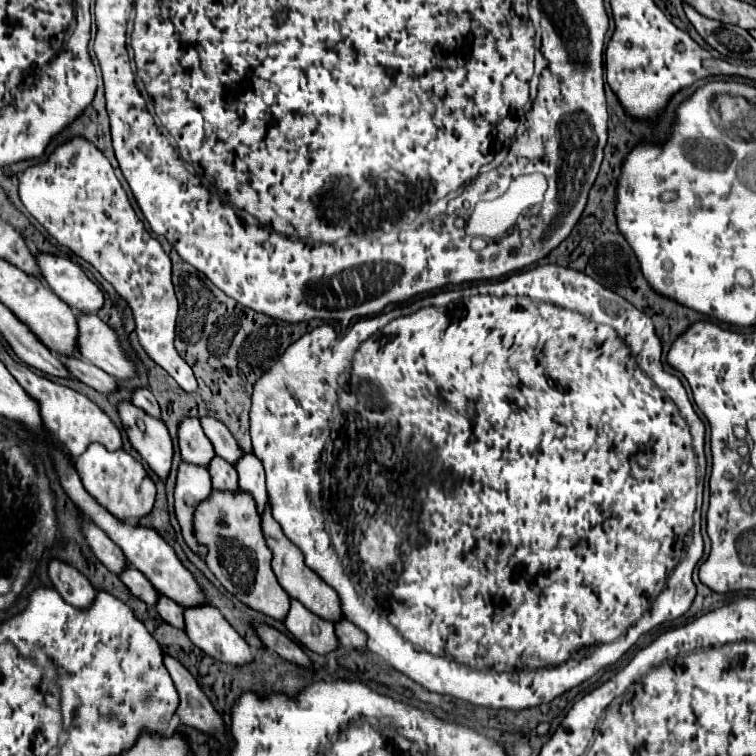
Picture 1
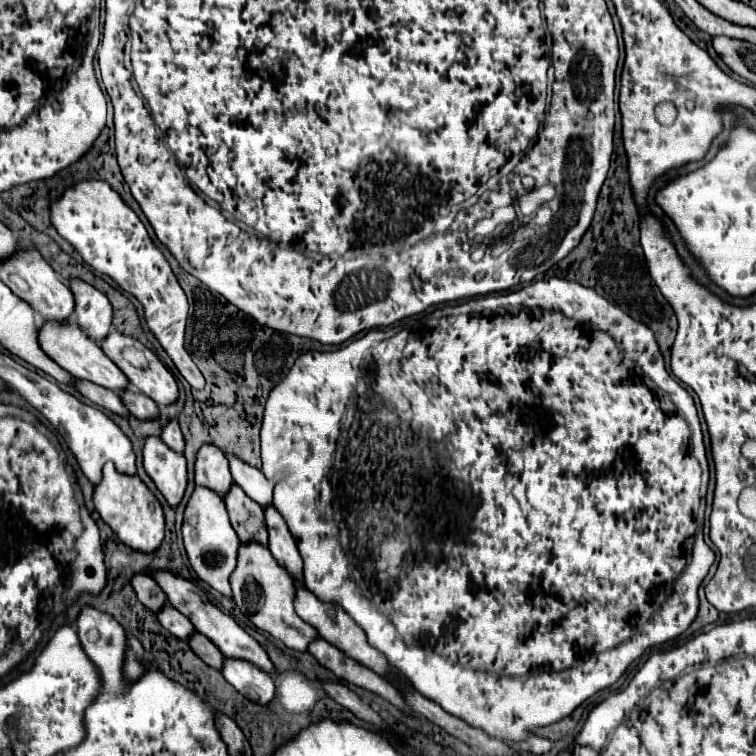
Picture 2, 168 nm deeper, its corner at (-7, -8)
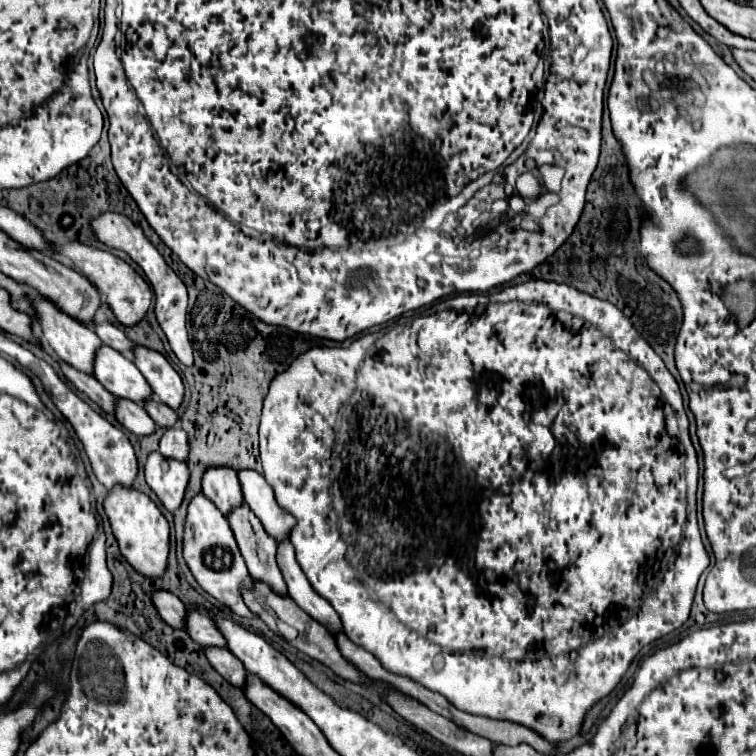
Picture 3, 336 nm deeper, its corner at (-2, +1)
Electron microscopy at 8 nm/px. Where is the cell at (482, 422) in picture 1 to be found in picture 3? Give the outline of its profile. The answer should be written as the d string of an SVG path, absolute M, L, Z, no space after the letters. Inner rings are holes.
M532 279L532 281L526 281L526 283L520 283L520 285L514 285L514 287L506 287L502 291L496 291L496 293L480 293L480 295L458 295L458 297L448 297L444 301L438 301L434 305L430 305L428 309L424 309L424 313L420 311L420 315L416 315L414 319L406 319L402 323L396 323L394 329L390 329L388 333L380 331L382 335L364 335L356 341L352 341L348 347L314 347L310 349L308 353L300 355L284 373L276 375L272 385L270 385L270 391L264 399L264 409L262 409L262 423L260 423L260 461L262 461L262 473L266 477L266 481L270 483L270 487L274 489L276 493L276 501L286 509L290 511L294 517L296 517L296 527L292 529L292 535L290 535L290 541L296 549L296 559L306 575L306 579L310 581L310 585L314 587L314 591L318 595L322 595L340 615L340 619L344 621L344 631L348 635L348 639L364 649L368 649L368 653L372 653L386 671L394 673L394 675L402 675L402 677L408 677L412 679L414 683L434 691L434 693L440 693L444 695L456 709L460 711L468 711L472 715L484 715L484 717L490 717L490 719L508 719L508 721L516 721L520 725L526 725L526 727L532 727L536 729L544 739L550 739L550 741L566 741L566 739L572 739L574 735L580 733L582 729L582 723L584 723L584 717L586 713L602 699L606 697L608 693L612 693L616 689L616 685L622 681L624 673L628 671L632 659L638 655L638 651L664 637L666 633L682 627L690 615L690 607L692 607L692 601L694 601L694 591L696 591L696 583L702 575L702 571L708 567L710 559L708 559L708 553L706 549L702 547L702 539L697 522L696 513L696 493L698 487L699 478L699 466L696 456L696 451L692 447L691 438L688 437L688 419L686 419L686 411L684 411L684 405L682 405L682 393L680 393L680 387L676 383L676 379L670 375L670 371L666 369L666 365L660 361L660 357L656 357L656 353L652 351L652 347L636 333L636 329L632 329L632 323L616 309L612 307L610 303L606 301L600 301L596 297L590 297L588 293L580 293L568 285L556 285L554 281L542 281L542 279ZM662 393L666 397L668 403L672 403L672 409L678 417L678 423L676 423L676 417L672 417L672 411L668 411L668 405L662 397ZM682 443L682 449L684 449L684 455L686 455L686 461L684 465L680 465L680 451L678 451L678 445Z

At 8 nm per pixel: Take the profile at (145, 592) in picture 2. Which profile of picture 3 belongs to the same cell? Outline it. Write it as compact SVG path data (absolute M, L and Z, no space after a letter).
M168 591L154 593L154 605L160 613L160 617L174 629L186 631L186 605Z

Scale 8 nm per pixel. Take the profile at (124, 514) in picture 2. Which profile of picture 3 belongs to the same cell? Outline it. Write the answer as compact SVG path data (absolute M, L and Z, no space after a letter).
M116 487L104 499L104 511L110 519L114 537L120 545L120 553L134 567L134 571L138 571L148 579L162 579L168 567L170 527L166 517L160 513L160 509L140 491L134 491L132 487L128 489Z

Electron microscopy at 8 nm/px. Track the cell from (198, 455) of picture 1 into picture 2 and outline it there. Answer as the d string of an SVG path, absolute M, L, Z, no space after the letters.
M205 444L199 448L197 460L195 460L195 482L199 486L213 488L221 496L233 484L233 478L229 472L229 462L227 462L223 450L219 450L215 444L213 446Z

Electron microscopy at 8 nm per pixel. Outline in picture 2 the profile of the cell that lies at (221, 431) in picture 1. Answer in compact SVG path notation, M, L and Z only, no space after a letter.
M227 454L227 460L229 460L229 466L231 466L233 480L245 490L245 494L261 506L271 504L273 482L269 482L259 468L255 468L247 462L241 462L235 454Z

